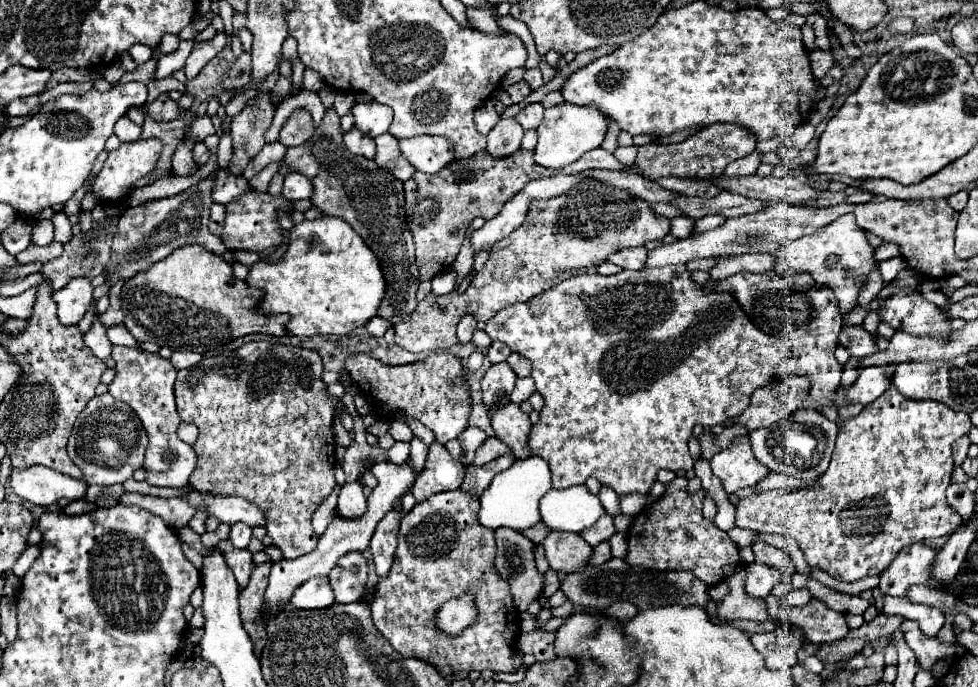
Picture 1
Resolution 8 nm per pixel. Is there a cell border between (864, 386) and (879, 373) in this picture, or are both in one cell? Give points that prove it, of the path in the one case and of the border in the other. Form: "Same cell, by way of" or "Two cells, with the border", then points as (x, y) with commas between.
Same cell, by way of (864, 380)

